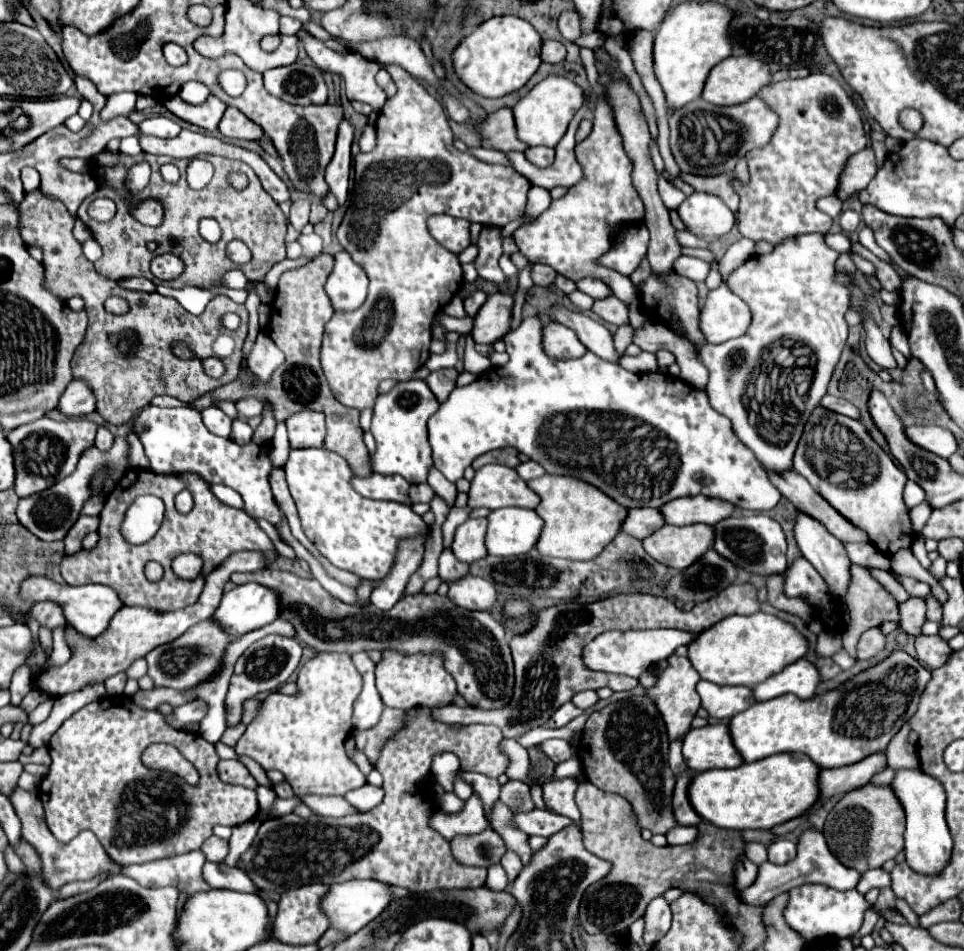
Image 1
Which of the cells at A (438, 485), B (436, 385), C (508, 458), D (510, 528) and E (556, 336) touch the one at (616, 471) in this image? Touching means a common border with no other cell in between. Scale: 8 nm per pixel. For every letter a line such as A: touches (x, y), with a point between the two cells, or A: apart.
A: touches (443, 475)
B: touches (448, 396)
C: touches (495, 449)
D: apart
E: touches (555, 357)

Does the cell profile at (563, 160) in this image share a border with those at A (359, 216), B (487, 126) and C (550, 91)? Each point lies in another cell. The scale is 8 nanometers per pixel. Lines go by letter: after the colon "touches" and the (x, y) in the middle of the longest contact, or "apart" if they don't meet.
A: touches (521, 174)
B: touches (515, 150)
C: touches (571, 120)

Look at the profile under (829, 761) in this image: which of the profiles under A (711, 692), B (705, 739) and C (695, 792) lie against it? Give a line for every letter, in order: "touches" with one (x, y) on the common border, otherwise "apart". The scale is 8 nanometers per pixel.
A: touches (743, 710)
B: touches (734, 745)
C: touches (788, 752)

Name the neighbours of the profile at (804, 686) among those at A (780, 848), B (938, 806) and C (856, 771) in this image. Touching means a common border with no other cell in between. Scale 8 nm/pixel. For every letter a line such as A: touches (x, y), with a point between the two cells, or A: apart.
A: apart
B: apart
C: apart

